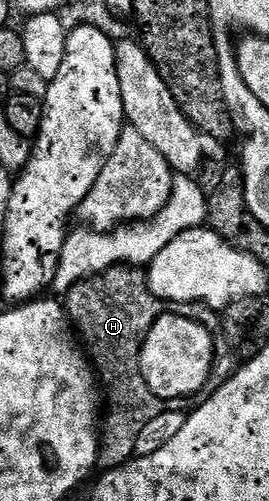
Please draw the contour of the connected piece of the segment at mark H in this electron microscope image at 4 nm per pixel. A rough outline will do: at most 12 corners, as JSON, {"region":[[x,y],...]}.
{"region":[[117,265],[65,294],[85,348],[142,349],[164,313],[147,274]]}

